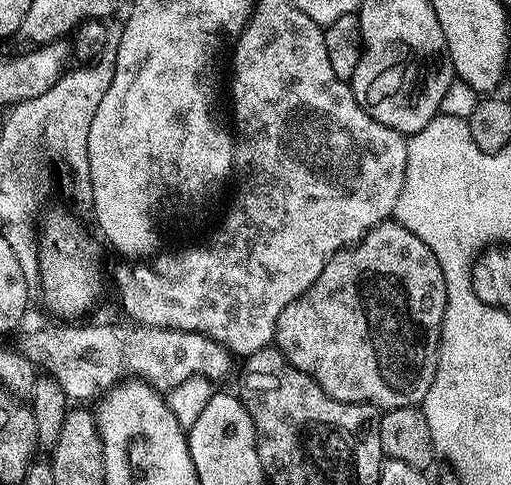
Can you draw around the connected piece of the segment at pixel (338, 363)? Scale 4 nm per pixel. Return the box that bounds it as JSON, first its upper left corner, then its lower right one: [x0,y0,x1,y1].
[274,220,445,411]

